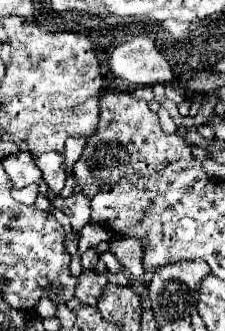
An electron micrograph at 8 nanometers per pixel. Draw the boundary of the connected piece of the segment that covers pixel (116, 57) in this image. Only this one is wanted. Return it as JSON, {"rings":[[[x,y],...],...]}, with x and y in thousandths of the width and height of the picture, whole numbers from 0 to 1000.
{"rings":[[[609,109],[520,139],[493,157],[484,199],[520,236],[547,236],[600,260],[769,248],[751,187],[707,163],[680,121],[653,109]]]}

